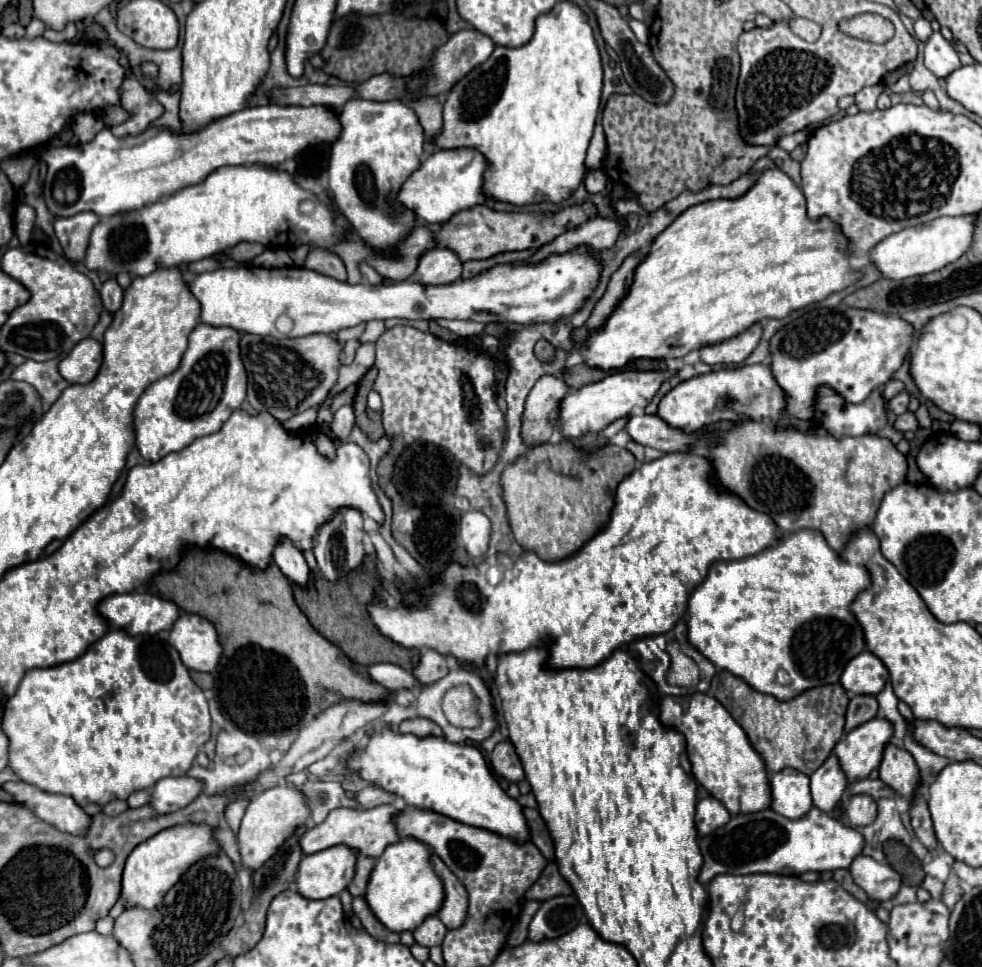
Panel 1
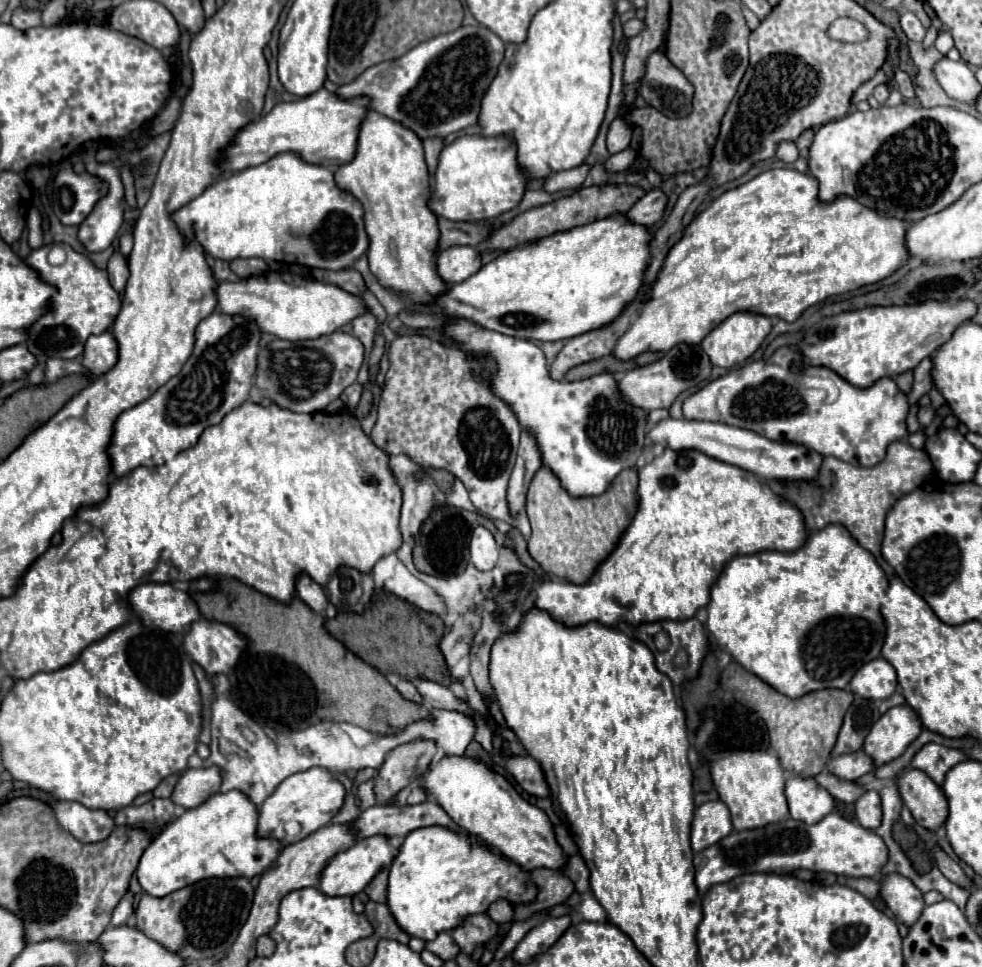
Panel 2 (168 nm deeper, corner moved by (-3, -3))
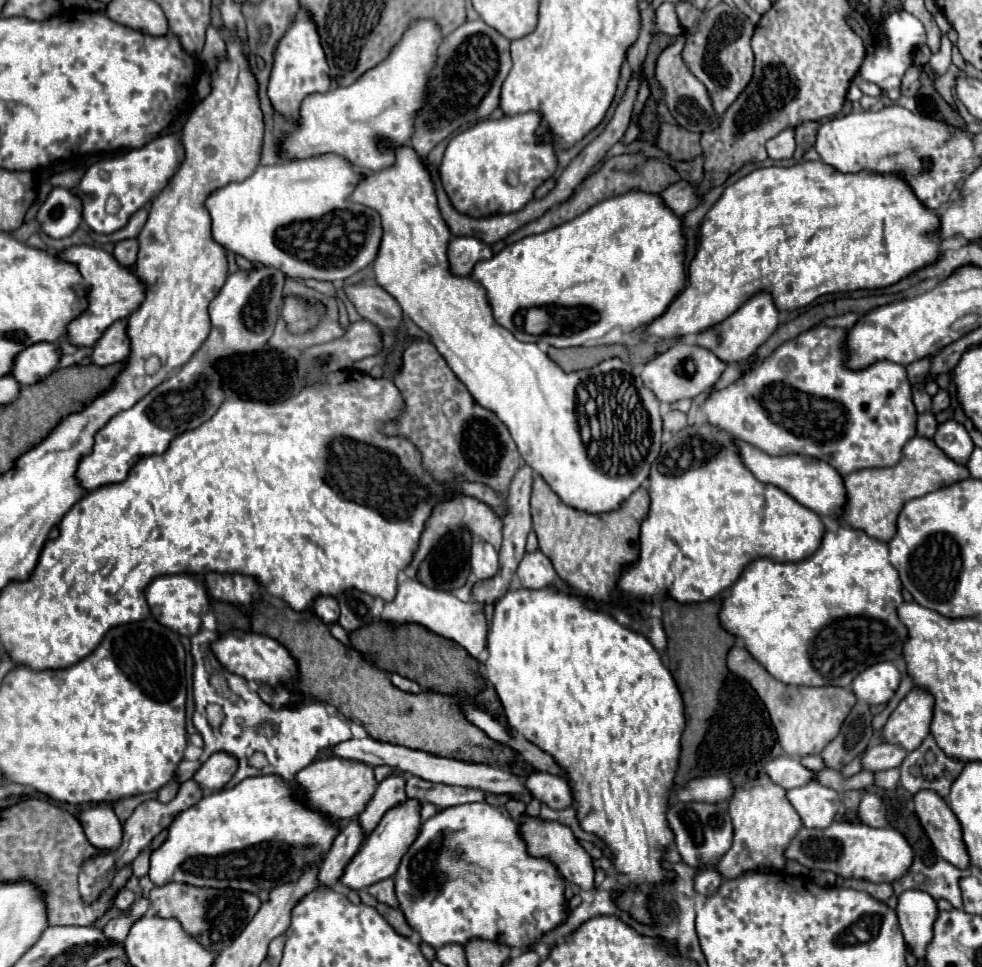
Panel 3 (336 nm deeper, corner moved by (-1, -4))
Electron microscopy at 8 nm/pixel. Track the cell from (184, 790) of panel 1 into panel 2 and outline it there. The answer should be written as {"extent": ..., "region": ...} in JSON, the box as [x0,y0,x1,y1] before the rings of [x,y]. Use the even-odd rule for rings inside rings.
{"extent":[171,767,221,809],"region":[[[217,767],[187,769],[177,781],[171,793],[171,801],[175,805],[181,805],[183,809],[195,809],[203,805],[211,795],[219,793],[219,787],[221,773],[217,771]]]}

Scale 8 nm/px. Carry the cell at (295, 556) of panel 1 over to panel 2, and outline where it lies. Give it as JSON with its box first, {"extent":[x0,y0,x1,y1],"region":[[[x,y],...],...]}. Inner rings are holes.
{"extent":[295,573,327,613],"region":[[[301,573],[301,575],[297,577],[295,589],[297,589],[297,595],[299,595],[315,613],[323,613],[323,611],[325,611],[325,605],[327,605],[325,593],[323,593],[321,585],[315,583],[307,573]]]}

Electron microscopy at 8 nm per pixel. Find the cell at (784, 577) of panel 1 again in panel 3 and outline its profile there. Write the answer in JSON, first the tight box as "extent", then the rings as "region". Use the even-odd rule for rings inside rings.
{"extent":[719,526,907,686],"region":[[[837,526],[835,532],[827,532],[819,550],[801,560],[801,562],[775,562],[771,558],[759,558],[755,562],[751,562],[741,578],[731,586],[727,598],[723,600],[723,608],[719,612],[719,618],[721,618],[721,624],[735,636],[743,638],[745,642],[745,648],[767,668],[767,672],[771,676],[775,676],[777,680],[785,682],[785,684],[795,684],[795,686],[851,686],[853,678],[863,672],[865,668],[869,668],[871,664],[879,664],[879,662],[895,662],[895,660],[901,660],[903,658],[903,642],[907,640],[907,626],[899,620],[897,616],[897,608],[899,604],[903,604],[903,596],[901,596],[901,580],[899,580],[899,574],[897,570],[891,566],[889,562],[889,548],[887,548],[887,542],[881,542],[877,538],[871,538],[867,536],[863,530],[855,530],[851,526]]]}

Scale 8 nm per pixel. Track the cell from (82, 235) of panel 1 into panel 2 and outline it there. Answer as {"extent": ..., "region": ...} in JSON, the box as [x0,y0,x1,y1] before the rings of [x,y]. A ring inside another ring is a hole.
{"extent":[77,157,123,253],"region":[[[93,157],[85,159],[85,169],[109,183],[109,193],[97,203],[97,209],[79,225],[77,239],[89,253],[99,253],[107,249],[123,223],[123,183],[119,177],[119,165],[123,161],[109,161],[99,165]]]}

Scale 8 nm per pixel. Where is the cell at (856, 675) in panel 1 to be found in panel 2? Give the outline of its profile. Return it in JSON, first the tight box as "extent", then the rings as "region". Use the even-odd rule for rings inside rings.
{"extent":[849,657,897,701],"region":[[[877,657],[853,675],[849,689],[863,699],[883,701],[897,689],[897,673],[883,657]]]}

